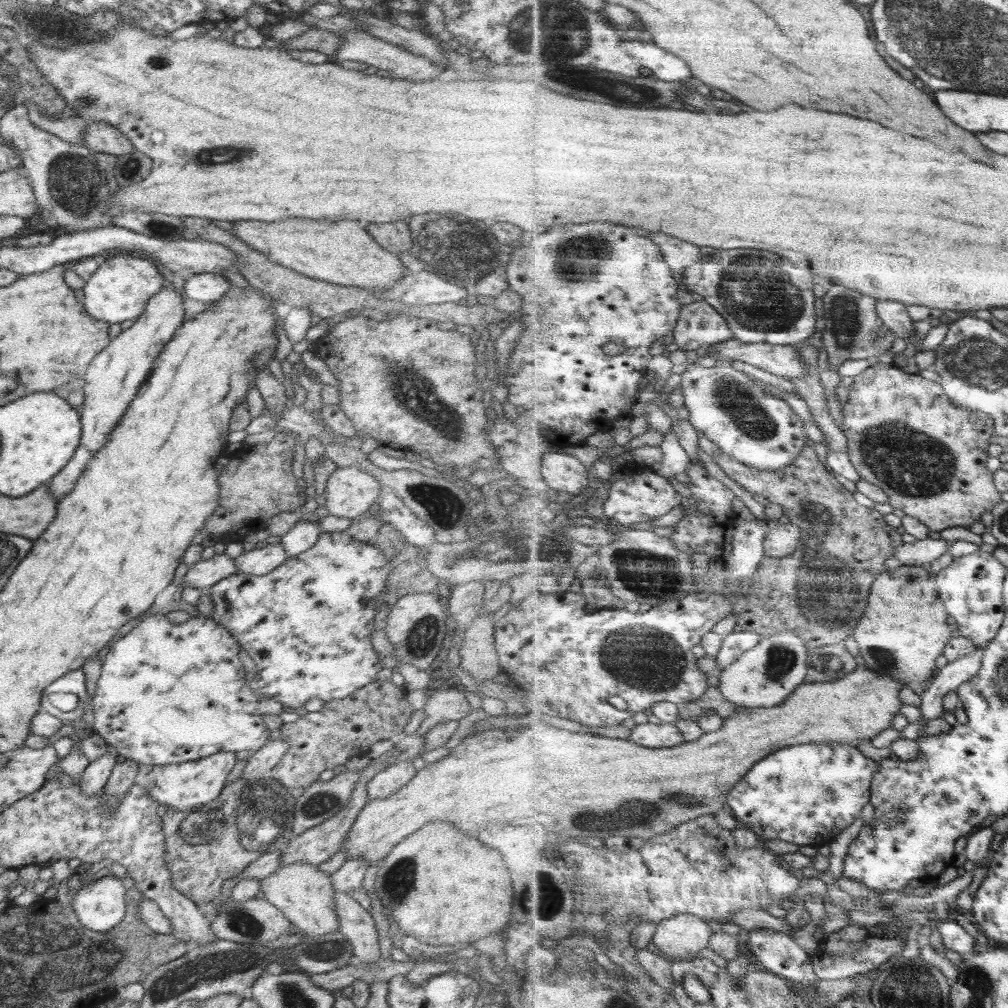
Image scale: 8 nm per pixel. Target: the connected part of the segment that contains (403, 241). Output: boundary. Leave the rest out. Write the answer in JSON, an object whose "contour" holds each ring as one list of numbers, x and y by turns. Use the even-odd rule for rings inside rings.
{"contour":[[394,222,394,224,371,223,365,230,373,237,373,240,388,252,399,254,406,252,412,246,409,226,406,222]]}

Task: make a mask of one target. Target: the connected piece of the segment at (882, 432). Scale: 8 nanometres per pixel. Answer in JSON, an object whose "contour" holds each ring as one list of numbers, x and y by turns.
{"contour":[[883,359,878,361,872,368,866,370,855,376,856,384,848,389,852,394,849,394,850,399,848,403,844,405,844,432,848,435,850,442,850,458,854,466,858,468,862,479,880,486,889,497,890,505,894,508,899,508,905,512,906,515,915,516,924,523,928,523,934,531,941,532,942,530,948,530,948,528,954,528,954,526,963,526,970,528,978,522,982,522,984,514,986,512,993,512,996,507,999,507,1004,502,1004,494,997,488,995,482,995,472,992,472,988,468,988,460,990,460,990,454,988,448,990,448,990,438,996,437,996,422,995,418,990,414,982,411,973,411,968,408,960,408,956,406,950,397,948,396,944,385,939,381,932,381,924,378,920,374,912,374,902,370,900,367,894,366,889,360]]}

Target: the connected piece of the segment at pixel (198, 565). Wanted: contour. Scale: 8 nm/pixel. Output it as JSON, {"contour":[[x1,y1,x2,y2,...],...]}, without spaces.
{"contour":[[226,552,214,555,208,560,200,560,189,566,184,583,192,588,201,588,205,592,212,588,216,582,228,578,238,571,234,558,226,555]]}

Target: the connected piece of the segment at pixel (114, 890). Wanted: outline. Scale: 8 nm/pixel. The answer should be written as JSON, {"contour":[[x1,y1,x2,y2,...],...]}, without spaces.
{"contour":[[107,872,98,875,76,892,71,900,71,908,88,930,112,930,126,914,126,893,122,879]]}

